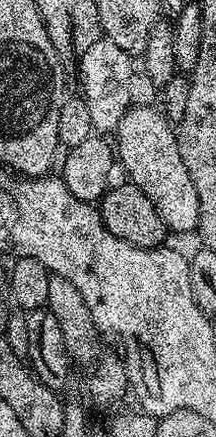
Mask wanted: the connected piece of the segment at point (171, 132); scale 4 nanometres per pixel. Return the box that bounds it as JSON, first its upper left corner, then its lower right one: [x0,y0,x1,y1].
[116,104,200,234]

